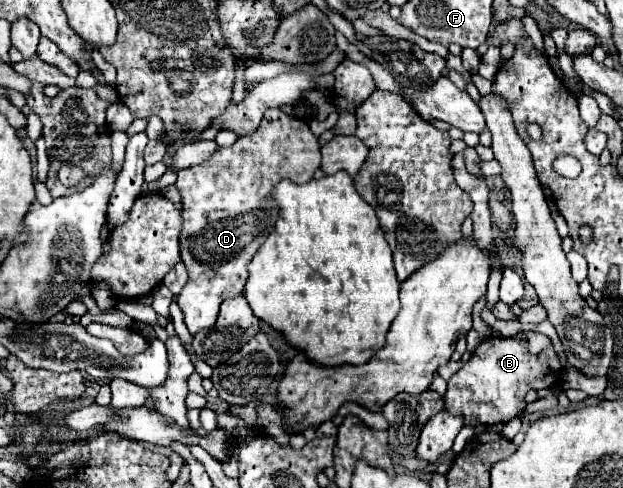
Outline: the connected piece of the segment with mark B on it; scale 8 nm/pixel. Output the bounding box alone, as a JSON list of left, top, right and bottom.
[445,337,563,427]

